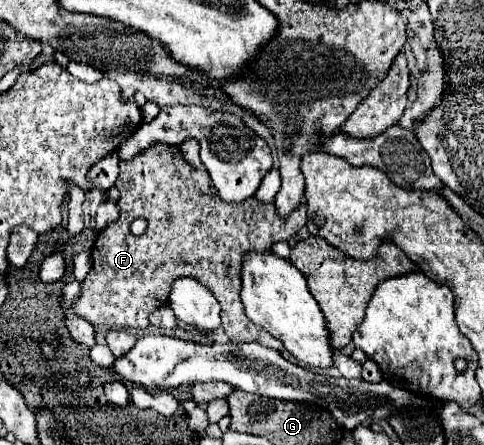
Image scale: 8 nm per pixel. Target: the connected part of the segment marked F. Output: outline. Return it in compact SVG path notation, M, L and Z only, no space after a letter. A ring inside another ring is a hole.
M152 144L150 148L146 148L142 154L138 154L138 156L134 156L130 162L120 162L120 174L118 174L118 180L116 180L116 186L118 186L118 190L120 190L120 200L118 200L118 206L120 206L120 218L116 220L116 222L112 222L108 228L104 228L102 232L100 232L100 236L96 238L96 244L94 244L94 250L92 250L92 264L94 264L94 268L90 270L90 274L88 274L88 278L82 282L82 292L80 292L80 296L74 300L74 310L80 314L80 316L84 316L86 320L90 320L94 326L102 326L102 324L108 324L108 326L118 326L118 328L146 328L150 322L148 322L148 316L150 316L150 312L154 312L156 308L160 308L160 306L164 306L166 302L168 302L168 292L170 292L170 284L178 278L178 276L182 276L182 274L178 274L176 270L178 270L178 266L180 264L190 264L194 270L192 270L192 274L190 276L194 276L196 280L200 280L212 294L214 294L214 298L220 302L220 306L222 306L222 312L220 312L220 318L222 318L222 328L226 330L226 334L230 336L230 340L232 342L260 342L262 346L268 346L268 348L274 348L274 350L282 350L284 346L282 346L282 342L278 340L278 338L274 338L270 332L266 332L264 328L260 328L258 324L254 324L246 314L244 314L244 306L242 306L242 302L240 302L240 272L242 272L242 258L246 256L246 254L250 254L250 252L260 252L260 254L264 254L264 252L270 252L270 246L274 244L274 242L278 242L278 240L290 240L304 224L306 224L306 204L302 202L300 206L298 206L298 210L294 210L294 214L288 214L286 218L282 218L282 216L278 216L276 214L276 206L270 202L270 204L262 204L262 202L258 202L256 198L248 198L248 200L244 200L242 204L228 204L228 202L222 202L222 198L218 198L218 194L216 194L216 190L214 190L214 186L212 186L212 182L210 182L210 176L206 174L206 168L192 168L184 158L182 158L182 152L180 152L180 148L178 146L170 146L170 144ZM138 216L142 216L142 218L146 218L148 220L148 230L146 230L146 234L142 234L140 238L136 238L136 236L132 236L130 234L130 222L134 220L134 218L138 218Z

